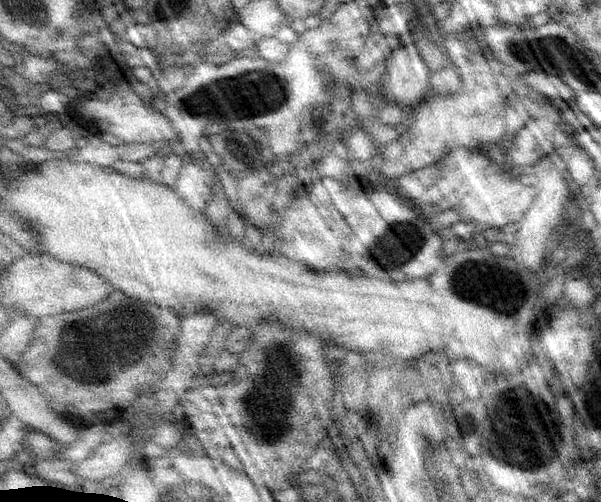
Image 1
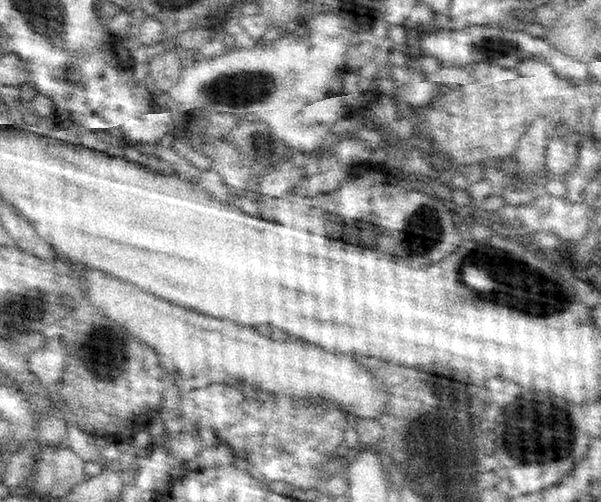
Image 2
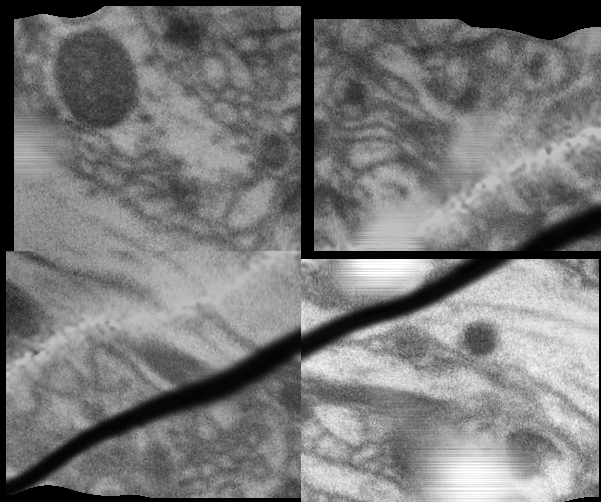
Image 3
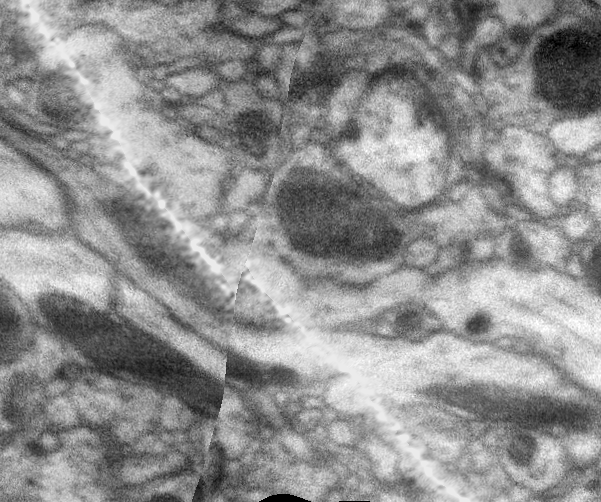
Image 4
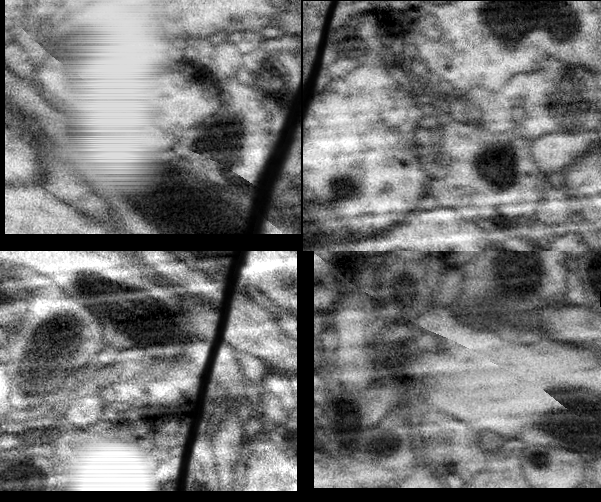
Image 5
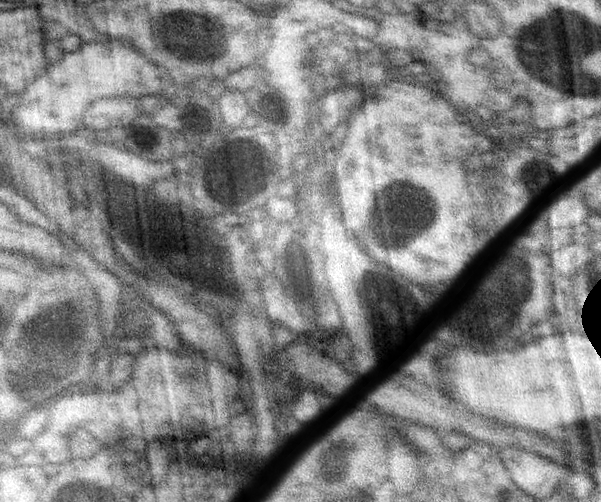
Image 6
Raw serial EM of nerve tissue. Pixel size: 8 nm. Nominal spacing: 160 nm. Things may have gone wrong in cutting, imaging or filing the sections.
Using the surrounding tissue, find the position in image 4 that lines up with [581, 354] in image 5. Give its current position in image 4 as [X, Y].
[584, 350]

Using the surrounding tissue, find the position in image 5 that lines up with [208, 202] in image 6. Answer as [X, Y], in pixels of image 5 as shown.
[234, 185]

